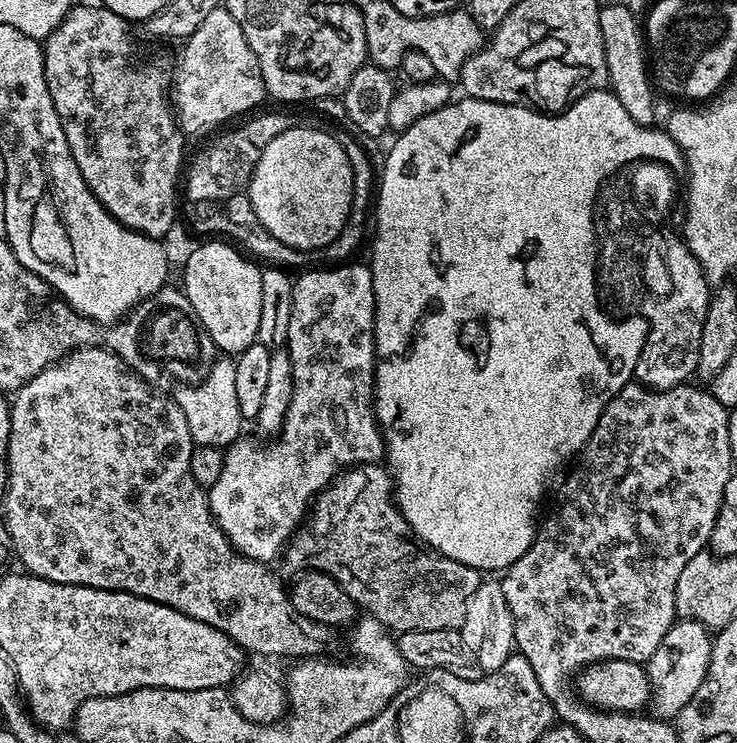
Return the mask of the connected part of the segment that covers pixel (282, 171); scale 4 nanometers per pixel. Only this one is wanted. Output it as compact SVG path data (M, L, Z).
M299 126L286 130L262 150L262 158L258 158L258 166L252 175L252 181L246 189L246 198L254 206L254 214L258 214L258 222L278 238L278 242L286 242L286 246L299 251L324 249L339 237L347 218L351 214L352 204L352 172L350 158L346 150L331 132L323 132L323 127Z

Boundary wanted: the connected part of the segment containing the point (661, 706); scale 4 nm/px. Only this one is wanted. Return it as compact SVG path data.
M677 619L670 630L666 630L666 638L654 650L654 654L646 661L652 698L650 701L651 715L657 720L675 721L680 711L694 698L698 686L706 678L706 670L710 666L710 654L714 636L701 620Z

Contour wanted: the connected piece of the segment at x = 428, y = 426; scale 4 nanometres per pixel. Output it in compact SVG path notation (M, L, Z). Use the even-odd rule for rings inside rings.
M597 90L597 91L594 91L594 92L588 92L588 93L587 93L587 94L586 94L586 95L585 95L585 96L581 96L581 97L580 97L580 99L578 99L578 100L575 100L575 101L574 101L574 103L572 103L572 104L569 104L569 105L568 105L568 107L567 107L567 108L565 108L565 109L564 109L564 111L563 111L563 112L557 112L557 113L555 113L555 114L545 114L545 113L542 113L542 112L537 112L537 111L536 111L536 109L535 109L535 108L523 108L523 107L522 107L522 105L520 105L520 104L499 104L499 103L498 103L498 102L486 102L486 101L485 101L485 100L474 100L474 99L471 99L471 98L456 98L456 99L453 99L453 100L452 100L452 101L451 101L451 103L448 103L448 104L447 104L447 105L445 105L445 107L444 107L444 108L440 108L440 109L436 109L436 110L434 110L434 112L433 112L433 113L430 113L430 114L426 114L426 115L425 115L425 116L423 116L423 117L421 117L421 119L420 119L420 120L418 120L418 121L416 121L416 122L414 122L414 124L413 124L413 125L411 125L411 126L409 126L409 128L408 128L408 129L406 129L406 130L404 130L404 131L401 131L401 132L400 132L400 133L399 133L399 135L397 135L397 136L396 136L396 137L395 137L395 138L397 138L397 140L396 140L396 141L394 141L394 142L393 142L393 144L392 144L392 149L390 149L390 150L389 150L389 152L388 152L388 157L386 157L386 158L385 158L385 160L384 160L384 173L382 173L382 172L380 172L380 173L379 173L379 176L378 176L378 195L377 195L377 196L376 196L376 197L375 197L375 200L374 200L374 212L375 212L375 208L376 208L376 237L374 237L374 238L373 238L373 240L372 240L372 260L371 260L371 259L370 259L370 267L371 267L371 270L372 270L372 285L373 285L373 286L374 286L374 302L375 302L375 303L376 303L376 325L375 325L375 326L374 326L374 338L375 338L375 339L376 339L376 371L375 371L375 374L376 374L376 383L375 383L375 385L374 385L374 395L373 395L373 397L372 397L372 409L374 409L374 410L375 410L375 412L376 412L376 420L377 420L377 421L378 421L378 423L380 423L380 432L381 432L381 434L383 434L383 436L384 436L384 451L385 451L385 453L386 453L386 464L387 464L387 467L388 467L388 468L389 468L389 469L390 469L390 475L391 475L391 478L392 478L392 482L393 482L393 485L394 485L394 499L395 499L395 502L396 502L396 506L397 506L397 508L399 508L399 509L400 509L400 513L402 513L402 514L403 514L403 515L404 515L404 517L405 517L405 518L406 518L406 522L407 522L407 523L408 523L408 524L409 524L409 525L410 525L410 526L411 526L411 528L412 528L412 533L413 533L413 534L415 534L415 535L416 535L416 538L417 538L417 540L419 540L419 541L420 541L420 543L421 543L421 544L423 544L423 545L425 545L425 546L427 546L427 547L430 547L430 548L433 548L433 549L434 549L434 550L438 550L438 551L439 551L439 552L441 552L441 553L442 553L442 554L446 554L446 558L454 558L454 562L462 562L462 563L463 563L463 564L465 564L465 565L466 565L466 566L470 566L470 567L471 567L471 568L479 568L479 569L480 569L480 571L481 571L481 573L484 573L484 574L488 574L488 572L496 572L496 571L498 571L498 572L497 572L497 573L499 573L499 572L500 572L500 571L501 571L501 570L507 570L507 568L509 568L509 566L510 566L510 565L512 565L512 564L513 564L513 563L514 563L514 562L518 562L518 558L522 558L522 554L526 554L526 550L530 550L530 546L531 546L531 545L532 545L532 542L533 542L533 540L535 540L535 538L536 538L536 534L537 534L537 531L538 531L538 519L537 519L537 520L536 520L536 511L538 511L538 510L539 510L539 508L540 508L540 499L542 499L542 498L543 498L543 496L544 496L544 491L546 491L546 490L547 490L547 488L548 488L548 479L550 479L550 478L551 478L551 476L552 476L552 475L554 475L554 474L555 474L555 472L556 472L556 471L558 471L558 470L559 470L559 468L560 468L560 467L562 467L562 466L563 466L563 464L564 464L564 463L566 463L566 462L567 462L567 460L568 460L568 459L570 459L570 458L571 458L571 456L572 456L572 455L573 455L573 456L572 456L572 459L573 459L573 457L575 457L575 456L576 456L576 455L577 455L577 454L579 454L579 453L581 453L581 452L583 452L583 450L584 450L584 445L585 445L585 444L587 444L587 443L588 443L588 439L589 439L589 438L590 438L590 434L594 434L594 426L598 426L598 418L602 418L602 410L603 410L603 409L604 409L604 408L605 408L605 406L606 406L606 405L608 405L608 403L609 403L609 402L611 402L611 400L613 400L613 399L614 399L614 397L615 397L615 396L617 396L617 394L619 394L619 393L620 393L620 392L621 392L621 391L622 391L622 390L623 390L623 388L624 388L624 387L626 387L626 385L627 385L627 384L628 384L628 383L629 383L629 382L630 382L630 381L631 381L631 380L632 380L632 379L633 379L633 377L635 377L635 375L636 375L636 363L637 363L637 362L638 362L638 354L642 354L642 346L643 346L643 345L644 345L644 343L645 343L645 342L646 342L646 338L647 338L647 337L648 337L648 329L649 329L649 327L648 327L648 324L640 324L640 320L628 320L628 324L608 324L608 320L604 320L604 316L600 316L600 312L596 312L596 296L592 296L592 224L591 224L591 222L589 222L589 220L588 220L588 208L592 208L592 192L596 192L596 186L597 186L597 185L598 185L598 183L599 183L599 182L600 182L600 179L601 179L601 178L603 178L603 176L608 176L608 173L612 173L612 168L616 168L616 164L620 164L620 163L622 163L622 161L623 161L623 160L632 160L632 156L657 156L657 157L658 157L658 158L659 158L659 159L663 159L663 160L672 160L672 161L676 161L676 164L685 164L685 162L684 162L684 153L683 153L683 152L681 152L681 150L680 150L680 148L679 148L679 147L678 147L678 145L677 145L677 144L676 144L676 142L675 142L675 140L674 140L674 138L673 138L673 137L672 137L672 135L670 135L670 133L668 133L668 132L667 132L667 130L665 130L665 129L664 129L664 128L663 128L663 127L660 127L660 126L649 126L649 125L647 125L647 124L639 124L639 123L638 123L638 122L634 122L634 118L630 118L630 114L626 114L626 106L622 106L622 102L618 102L618 98L617 98L617 97L616 97L616 96L615 96L615 95L614 95L614 94L613 94L613 93L612 93L612 91L610 91L610 90Z

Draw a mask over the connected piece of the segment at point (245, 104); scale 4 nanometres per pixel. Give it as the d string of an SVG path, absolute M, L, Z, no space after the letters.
M223 6L207 16L206 22L183 41L182 48L184 53L176 64L176 76L174 72L170 84L170 99L178 113L179 123L185 129L197 128L200 132L207 128L219 129L229 123L227 120L231 116L240 116L251 108L259 109L259 104L266 100L258 58L254 50L250 50L242 26L230 18Z

